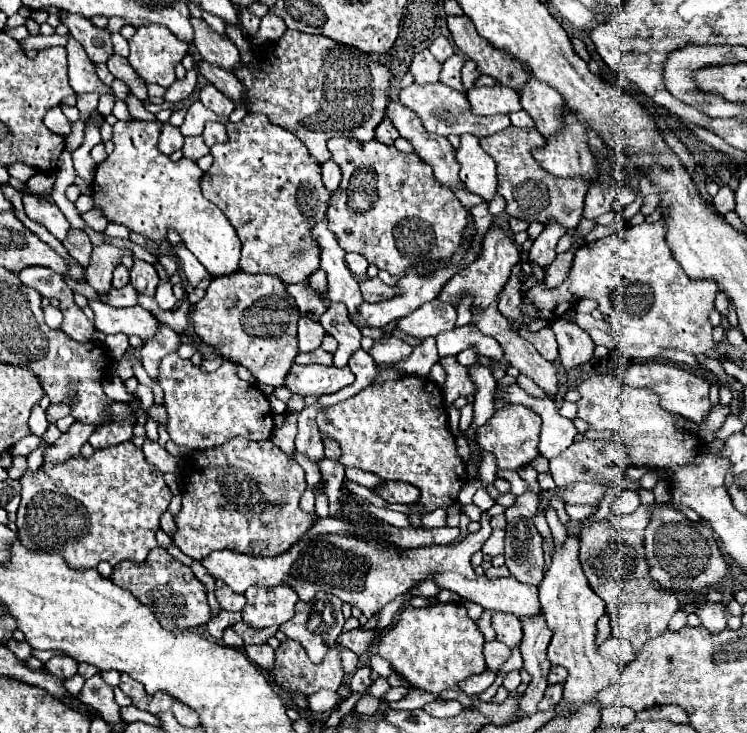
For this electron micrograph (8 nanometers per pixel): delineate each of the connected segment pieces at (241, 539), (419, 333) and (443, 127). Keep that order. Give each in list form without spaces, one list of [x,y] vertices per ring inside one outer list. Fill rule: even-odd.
[[[234,437],[234,439],[226,441],[226,443],[220,445],[220,447],[196,451],[194,457],[188,461],[188,465],[182,467],[182,473],[180,473],[180,475],[182,475],[182,509],[180,509],[180,513],[174,517],[174,521],[176,521],[176,525],[178,525],[178,533],[176,533],[176,537],[174,537],[174,545],[178,545],[180,551],[186,553],[186,555],[190,555],[192,559],[202,559],[202,557],[206,557],[208,553],[212,553],[212,551],[216,551],[216,549],[232,549],[232,551],[238,551],[238,553],[261,557],[278,556],[296,544],[317,519],[316,513],[305,513],[299,506],[302,493],[304,493],[304,489],[306,489],[304,469],[302,469],[294,459],[286,457],[270,439],[266,439],[266,441],[250,441],[250,439],[244,439],[244,437]]]
[[[430,301],[420,309],[396,319],[396,329],[410,337],[424,339],[424,337],[436,337],[442,331],[454,329],[454,323],[456,323],[456,307]]]
[[[412,83],[410,87],[400,91],[400,101],[412,109],[424,123],[424,127],[434,133],[434,135],[464,135],[472,133],[476,137],[488,137],[494,135],[506,127],[510,127],[510,117],[508,115],[492,115],[492,117],[478,117],[470,113],[470,103],[466,101],[466,95],[460,91],[454,91],[442,83],[428,83],[428,85],[418,85]]]

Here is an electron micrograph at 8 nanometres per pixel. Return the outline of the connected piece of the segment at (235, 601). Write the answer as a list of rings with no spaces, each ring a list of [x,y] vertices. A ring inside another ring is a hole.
[[[227,585],[216,589],[214,593],[218,603],[220,603],[220,607],[226,609],[226,611],[240,611],[242,605],[246,603],[246,598],[243,594],[234,593]]]

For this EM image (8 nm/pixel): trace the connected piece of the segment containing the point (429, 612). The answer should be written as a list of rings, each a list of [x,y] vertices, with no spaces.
[[[438,603],[432,607],[422,607],[422,609],[408,605],[400,611],[396,625],[380,633],[374,643],[374,651],[392,665],[394,673],[398,673],[400,679],[404,679],[410,687],[424,689],[430,693],[440,693],[444,689],[460,691],[460,681],[464,681],[470,675],[478,675],[486,671],[482,647],[484,647],[484,637],[480,629],[476,627],[476,623],[468,617],[466,607],[460,603]]]

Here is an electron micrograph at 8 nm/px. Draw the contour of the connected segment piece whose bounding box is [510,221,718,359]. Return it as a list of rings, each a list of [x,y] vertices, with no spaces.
[[[664,221],[658,223],[640,223],[636,227],[624,227],[618,233],[604,237],[594,243],[584,243],[576,249],[576,257],[570,269],[568,279],[556,287],[546,289],[542,283],[532,287],[528,293],[522,295],[522,313],[524,321],[510,321],[516,329],[524,327],[528,319],[546,319],[552,321],[552,317],[562,317],[568,309],[576,305],[578,299],[590,297],[598,301],[598,309],[604,315],[604,321],[612,325],[612,335],[616,341],[616,347],[630,359],[654,359],[660,353],[660,347],[676,347],[686,353],[698,355],[706,353],[712,345],[712,325],[710,325],[710,311],[714,309],[714,297],[718,293],[718,287],[714,281],[694,281],[686,277],[686,273],[680,269],[680,263],[672,257],[666,239],[664,239]]]

